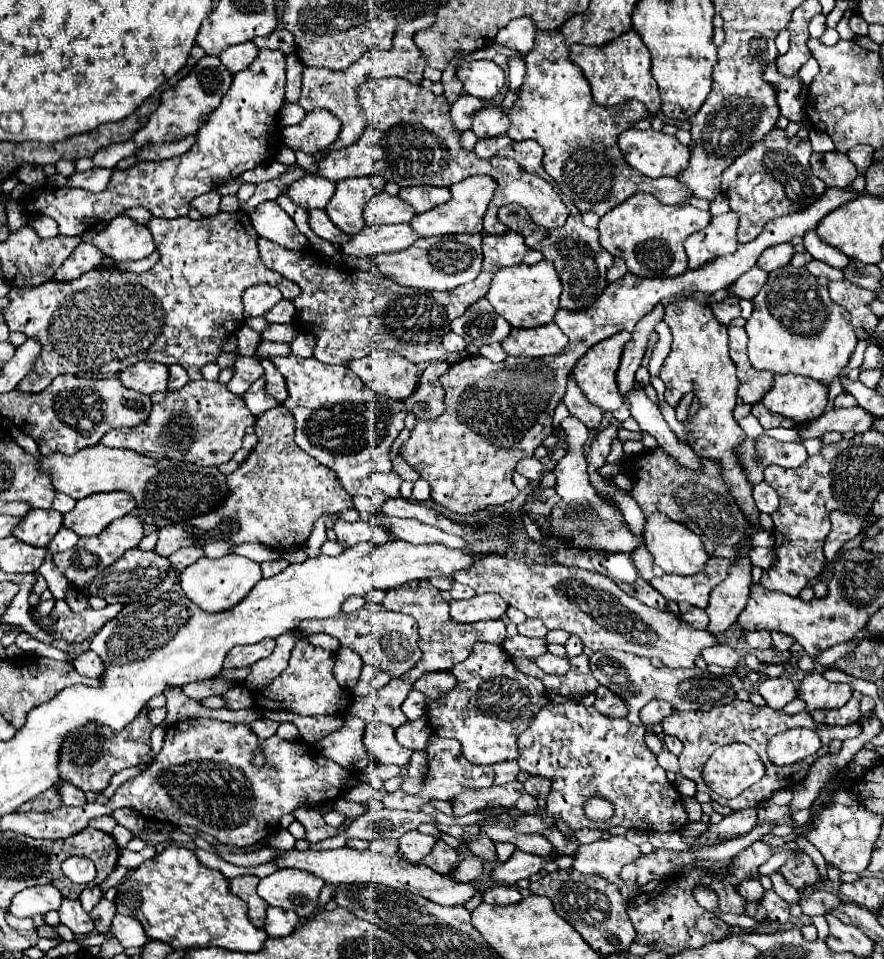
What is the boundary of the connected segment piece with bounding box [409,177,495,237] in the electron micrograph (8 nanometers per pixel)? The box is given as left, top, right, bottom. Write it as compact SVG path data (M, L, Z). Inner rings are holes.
M467 177L449 187L451 199L427 213L415 215L409 225L415 229L419 237L433 237L433 235L449 235L449 233L481 233L483 231L483 213L495 193L495 181L491 177Z

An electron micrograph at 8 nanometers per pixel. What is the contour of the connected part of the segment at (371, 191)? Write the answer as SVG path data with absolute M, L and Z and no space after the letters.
M379 175L343 179L337 183L337 191L327 205L327 215L331 223L347 235L355 235L365 227L363 209L367 201L383 191L385 181Z

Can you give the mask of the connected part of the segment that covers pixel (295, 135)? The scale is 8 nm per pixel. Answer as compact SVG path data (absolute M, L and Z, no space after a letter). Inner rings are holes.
M319 109L319 111L307 113L301 123L285 127L283 141L291 149L301 149L313 155L327 149L335 141L339 129L341 129L339 119Z

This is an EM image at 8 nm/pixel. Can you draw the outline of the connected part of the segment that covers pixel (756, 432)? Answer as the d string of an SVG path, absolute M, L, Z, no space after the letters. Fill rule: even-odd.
M751 413L742 418L738 423L745 434L751 439L756 440L759 435L763 434L763 428L761 428L762 426L760 425L758 419Z

